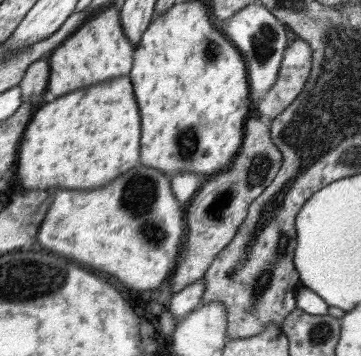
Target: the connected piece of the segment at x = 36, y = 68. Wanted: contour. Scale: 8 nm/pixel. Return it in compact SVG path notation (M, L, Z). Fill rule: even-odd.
M50 53L40 57L25 71L24 77L18 86L22 91L23 103L38 103L42 102L42 94L47 90L47 83L50 73Z

